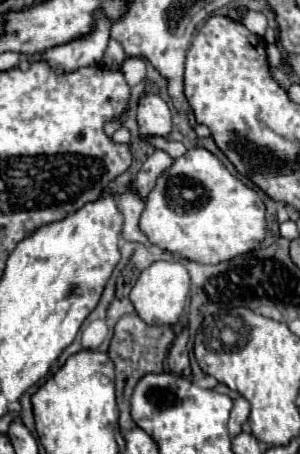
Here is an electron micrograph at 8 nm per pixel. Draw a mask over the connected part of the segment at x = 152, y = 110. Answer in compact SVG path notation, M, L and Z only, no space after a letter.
M146 94L138 102L138 128L140 136L168 136L172 132L172 112L168 104L156 96Z

